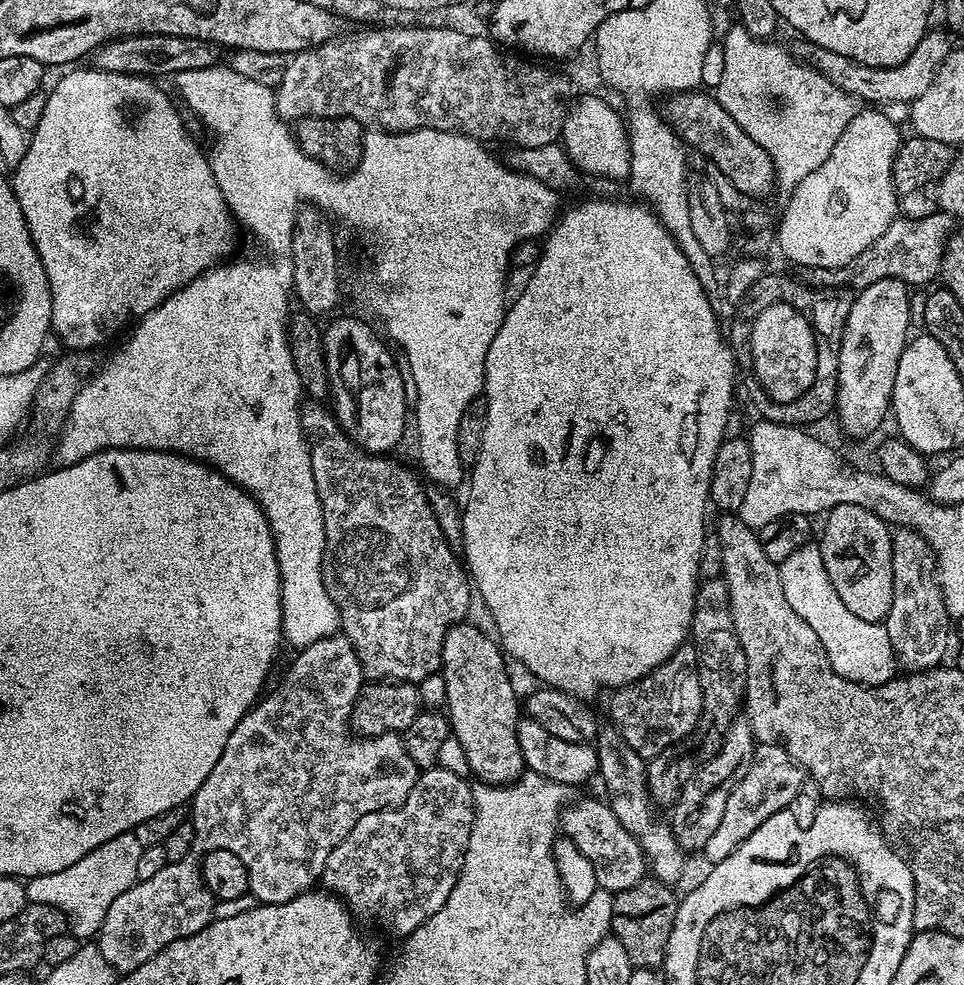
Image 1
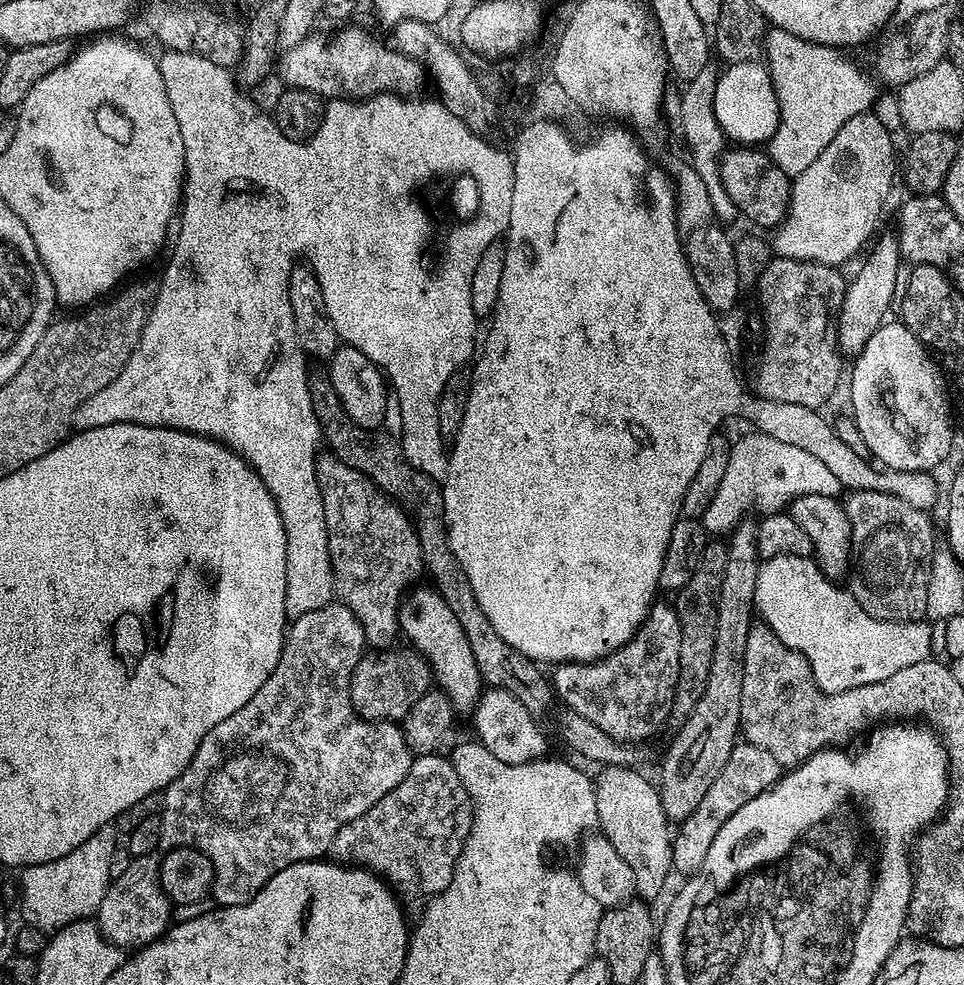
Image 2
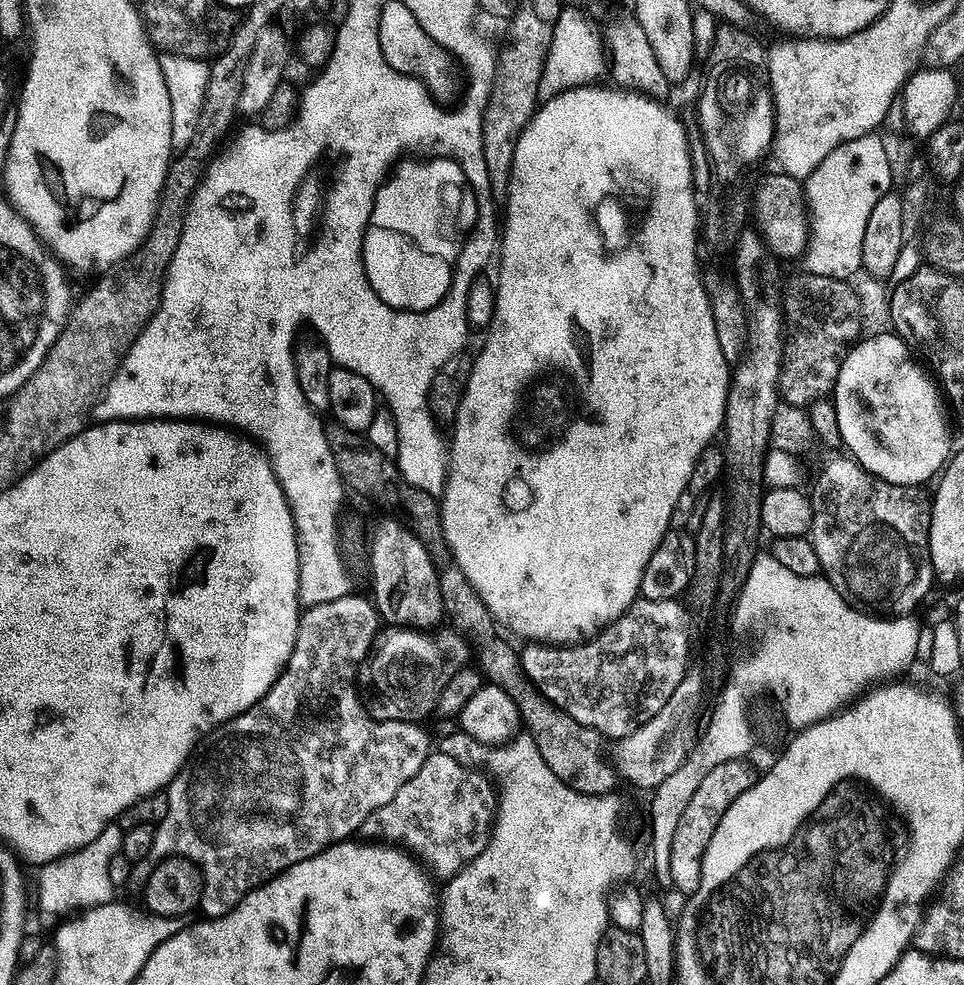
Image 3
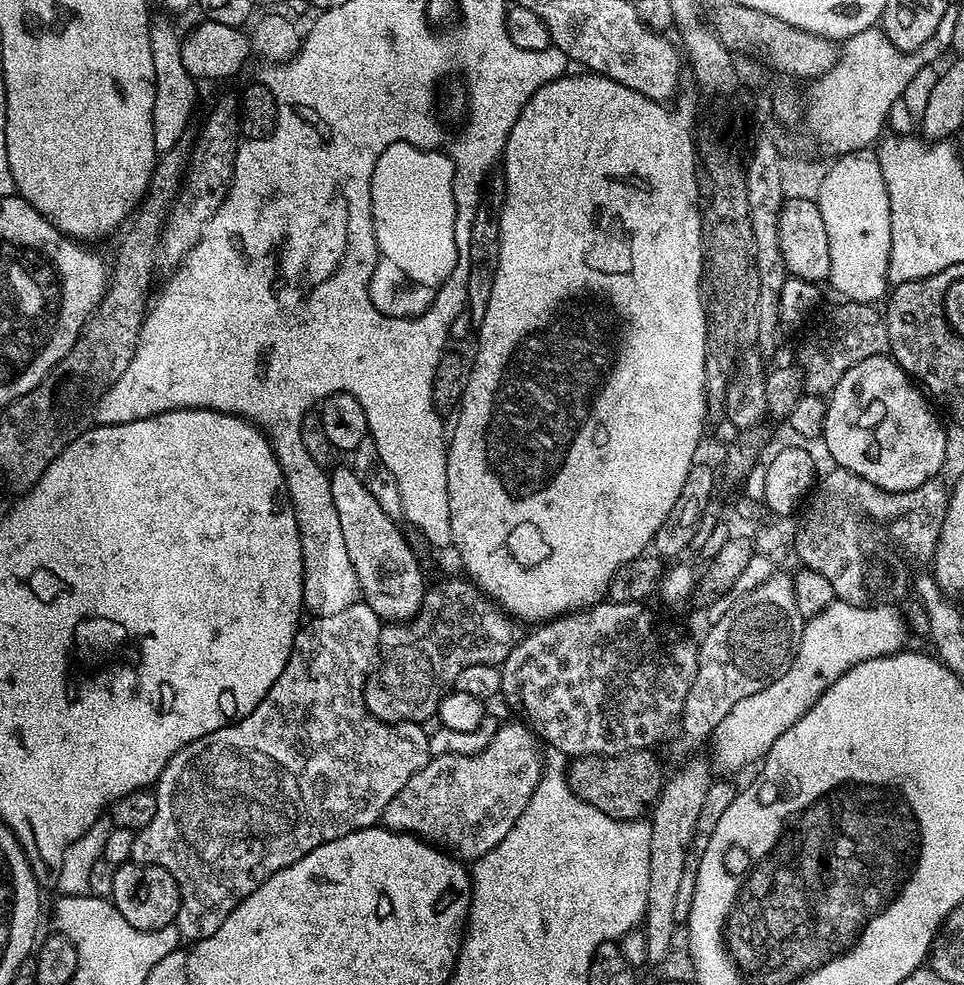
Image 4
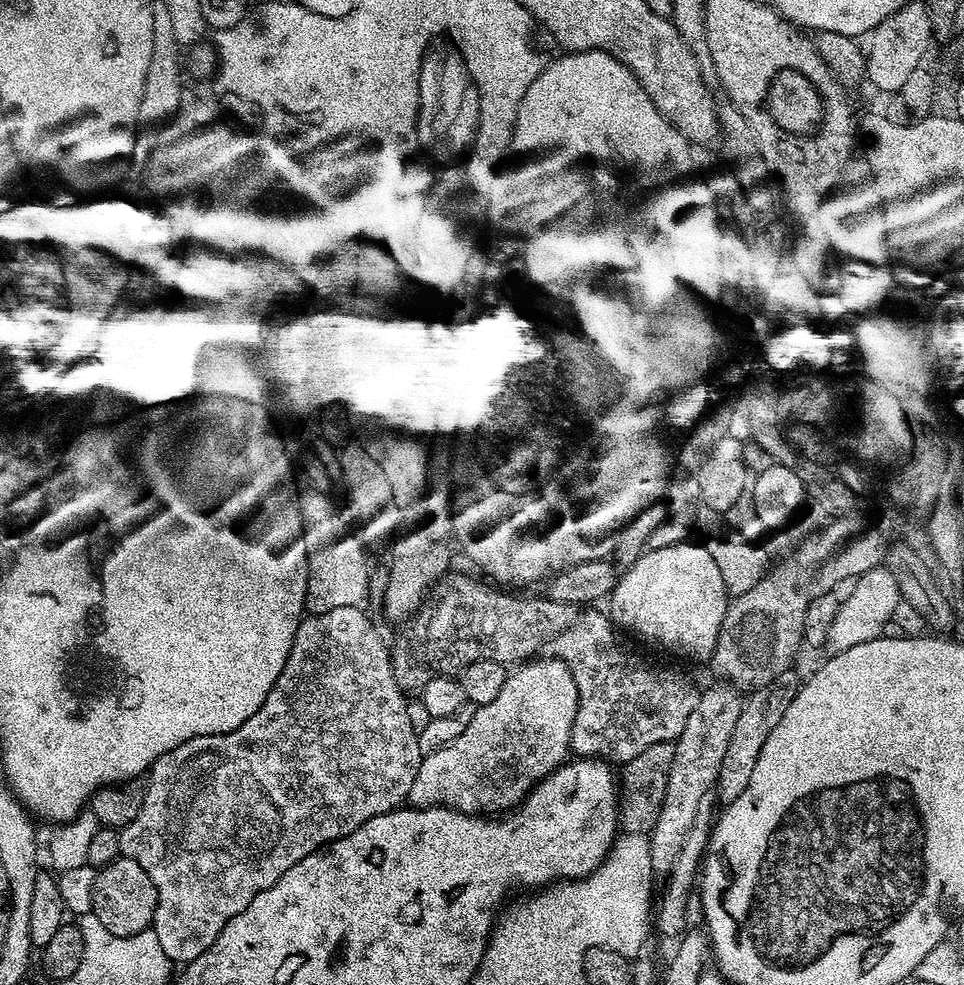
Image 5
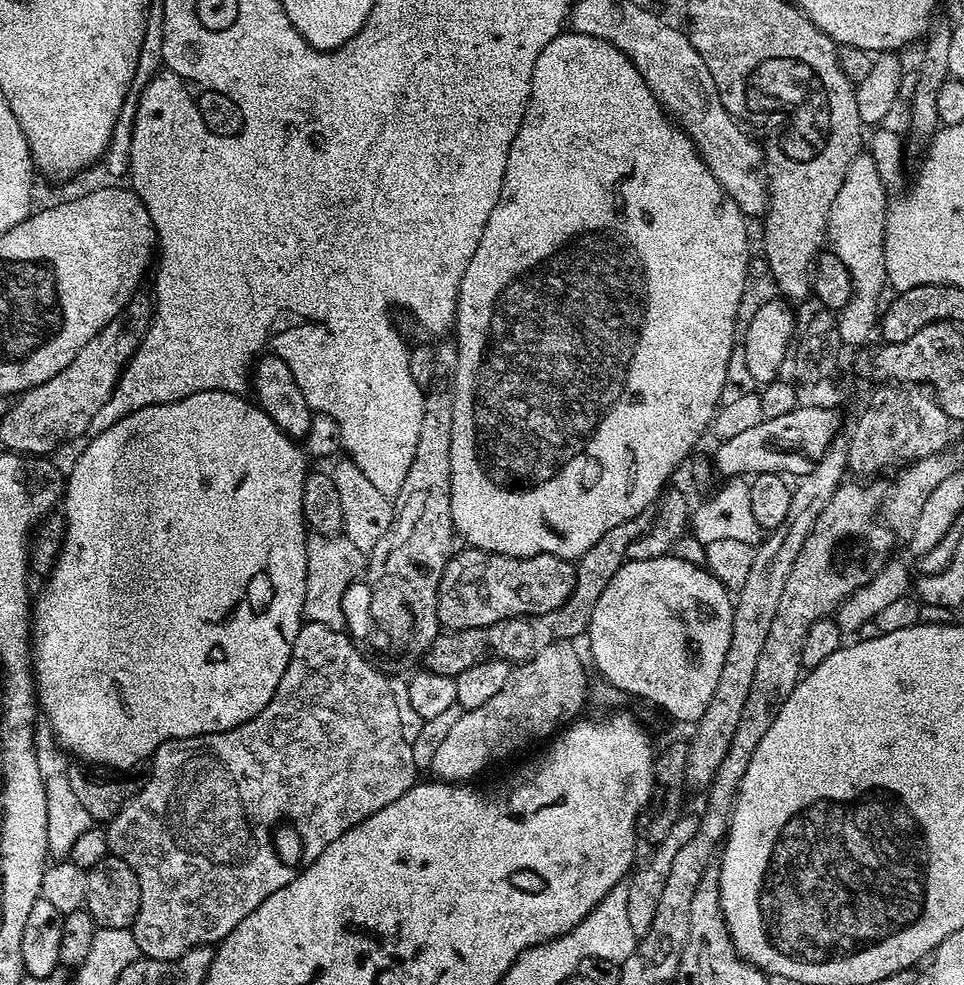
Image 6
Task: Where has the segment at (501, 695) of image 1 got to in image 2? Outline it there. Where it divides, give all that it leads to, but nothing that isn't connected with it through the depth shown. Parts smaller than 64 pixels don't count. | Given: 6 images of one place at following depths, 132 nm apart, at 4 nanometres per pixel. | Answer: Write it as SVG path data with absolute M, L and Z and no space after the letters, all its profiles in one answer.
M435 587L416 588L405 591L398 613L398 628L408 635L407 642L416 652L426 659L431 668L435 683L440 683L442 691L448 695L448 700L460 712L471 713L476 703L480 701L482 681L478 662L474 662L474 650L470 650L470 642L466 642L466 634L454 618L454 610L446 606Z

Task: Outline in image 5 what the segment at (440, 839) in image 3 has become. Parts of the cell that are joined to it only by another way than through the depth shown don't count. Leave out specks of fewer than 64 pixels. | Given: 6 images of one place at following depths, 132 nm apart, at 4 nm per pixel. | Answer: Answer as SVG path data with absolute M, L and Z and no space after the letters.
M544 658L521 663L515 670L509 671L498 698L479 705L473 711L476 713L466 720L462 734L458 734L452 743L444 744L442 750L434 750L421 759L407 798L411 807L452 808L456 812L489 818L508 814L544 777L569 759L572 747L570 730L578 710L578 688L574 686L574 676L561 660L540 659Z

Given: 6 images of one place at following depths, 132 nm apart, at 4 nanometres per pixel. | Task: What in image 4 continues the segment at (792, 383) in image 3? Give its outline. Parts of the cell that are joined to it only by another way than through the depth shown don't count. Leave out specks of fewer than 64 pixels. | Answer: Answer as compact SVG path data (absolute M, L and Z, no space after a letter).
M840 302L837 308L832 308L825 314L824 320L820 320L804 336L800 344L800 359L798 365L804 374L804 387L812 394L830 394L838 386L842 374L850 370L858 362L866 358L883 356L889 351L888 325L885 317L876 313L877 309L870 304L858 304L855 302Z

